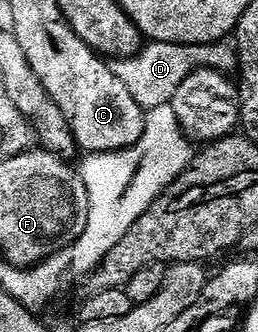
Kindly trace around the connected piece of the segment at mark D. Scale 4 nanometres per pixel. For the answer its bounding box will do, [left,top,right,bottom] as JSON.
[121,40,241,111]

